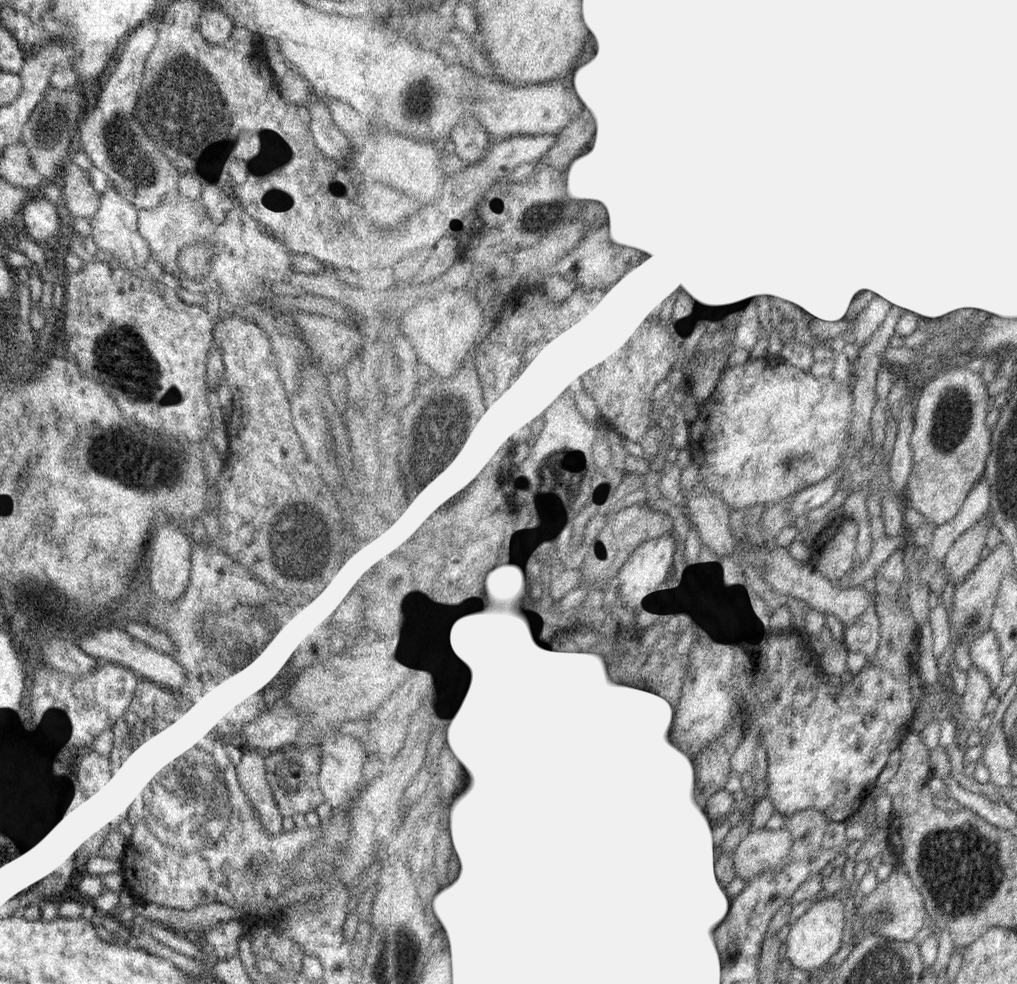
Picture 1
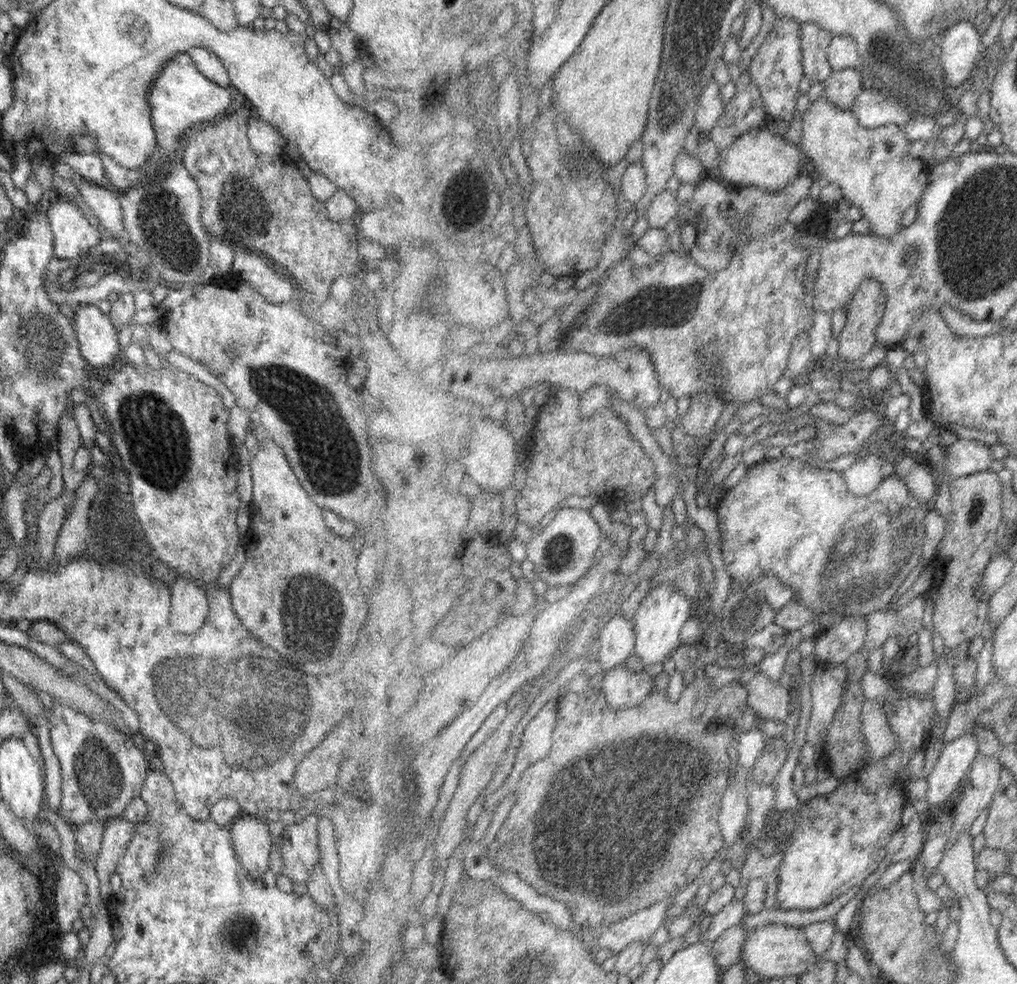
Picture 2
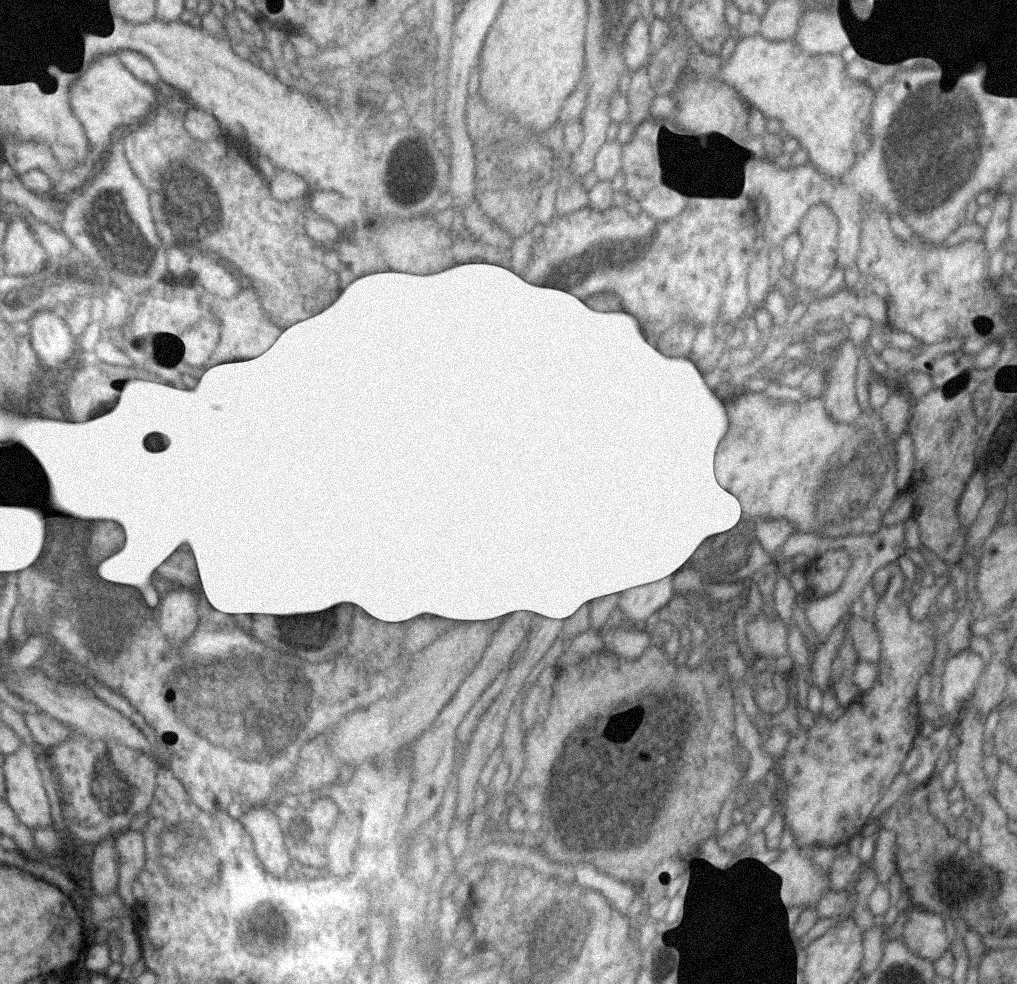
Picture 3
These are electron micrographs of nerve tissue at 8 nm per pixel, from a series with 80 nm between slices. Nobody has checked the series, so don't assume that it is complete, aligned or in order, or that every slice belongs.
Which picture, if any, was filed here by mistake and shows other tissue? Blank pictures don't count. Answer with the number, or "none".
none

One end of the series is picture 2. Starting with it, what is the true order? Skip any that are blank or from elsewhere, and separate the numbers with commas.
2, 3, 1

